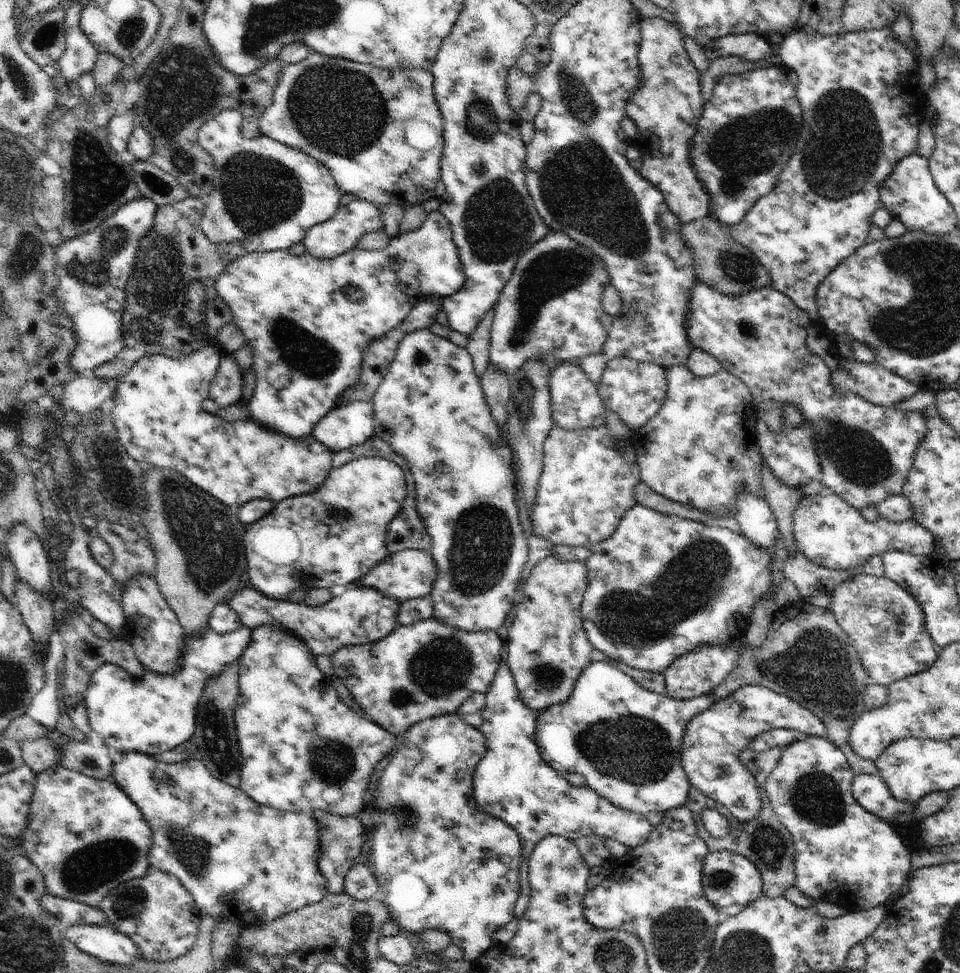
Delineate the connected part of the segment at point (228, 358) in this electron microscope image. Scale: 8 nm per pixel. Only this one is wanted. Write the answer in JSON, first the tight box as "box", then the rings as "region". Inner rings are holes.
{"box":[209,340,244,409],"region":[[[214,340],[212,344],[221,350],[223,358],[222,370],[215,375],[215,380],[211,383],[209,399],[214,400],[221,409],[241,402],[244,373],[233,360],[233,354],[224,350],[218,340]]]}

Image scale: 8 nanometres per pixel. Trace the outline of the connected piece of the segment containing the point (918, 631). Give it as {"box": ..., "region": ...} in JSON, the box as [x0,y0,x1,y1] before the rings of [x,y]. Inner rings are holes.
{"box":[828,575,938,687],"region":[[[859,575],[853,580],[845,581],[838,587],[835,587],[833,594],[830,595],[831,604],[828,606],[829,610],[833,613],[835,620],[838,622],[840,628],[843,632],[848,634],[852,645],[856,648],[858,657],[860,658],[863,668],[866,673],[870,676],[871,683],[877,683],[878,685],[883,685],[889,687],[890,684],[896,683],[897,681],[903,680],[908,676],[913,676],[926,670],[929,670],[937,660],[938,648],[936,648],[935,643],[932,641],[930,634],[925,626],[925,615],[920,607],[920,604],[907,592],[904,588],[901,588],[896,582],[889,580],[886,576],[875,576],[875,575]]]}

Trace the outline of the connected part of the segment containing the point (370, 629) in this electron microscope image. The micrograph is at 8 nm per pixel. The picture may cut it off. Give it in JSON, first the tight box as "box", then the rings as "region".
{"box":[224,584,402,657],"region":[[[356,584],[346,588],[344,594],[324,601],[318,607],[294,604],[287,600],[268,599],[255,589],[244,587],[227,597],[224,602],[236,612],[241,624],[248,629],[261,625],[278,625],[298,636],[316,656],[332,657],[343,647],[378,643],[389,636],[398,625],[398,614],[402,602],[388,597],[371,587],[359,587]]]}

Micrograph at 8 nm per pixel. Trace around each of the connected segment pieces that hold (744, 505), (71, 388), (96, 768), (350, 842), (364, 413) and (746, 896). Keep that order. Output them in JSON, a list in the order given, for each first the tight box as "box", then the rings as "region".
[{"box":[735,491,779,551],"region":[[[741,491],[735,505],[739,534],[764,551],[774,550],[779,535],[773,505],[756,493]]]},{"box":[58,375,119,416],"region":[[[92,375],[79,376],[64,383],[58,405],[64,413],[76,412],[84,416],[107,404],[110,398],[115,398],[119,382],[103,382]]]},{"box":[58,741,114,780],"region":[[[70,741],[60,746],[63,756],[58,765],[94,779],[112,780],[114,763],[108,755],[107,746],[95,748],[89,742],[77,741]]]},{"box":[315,815,367,895],"region":[[[322,815],[315,818],[320,826],[320,849],[318,869],[324,876],[327,883],[327,893],[334,895],[345,893],[345,877],[350,868],[355,864],[354,859],[357,858],[363,848],[367,846],[366,836],[363,835],[363,829],[360,820],[357,817],[343,818],[337,815]]]},{"box":[311,399,375,453],"region":[[[370,399],[364,401],[349,401],[338,404],[331,409],[315,426],[311,433],[315,440],[324,444],[332,453],[362,445],[375,436],[373,403]]]},{"box":[701,851,763,917],"region":[[[717,851],[706,856],[701,880],[705,898],[723,917],[737,916],[763,896],[763,879],[754,864],[744,856],[729,851]]]}]

